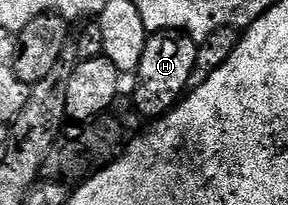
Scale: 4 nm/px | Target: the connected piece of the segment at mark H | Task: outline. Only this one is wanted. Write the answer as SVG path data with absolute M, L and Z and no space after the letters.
M157 30L149 33L146 52L142 52L142 60L134 71L136 91L132 94L132 102L142 117L147 120L163 118L179 104L188 90L187 81L194 71L197 49L197 39L183 30Z

